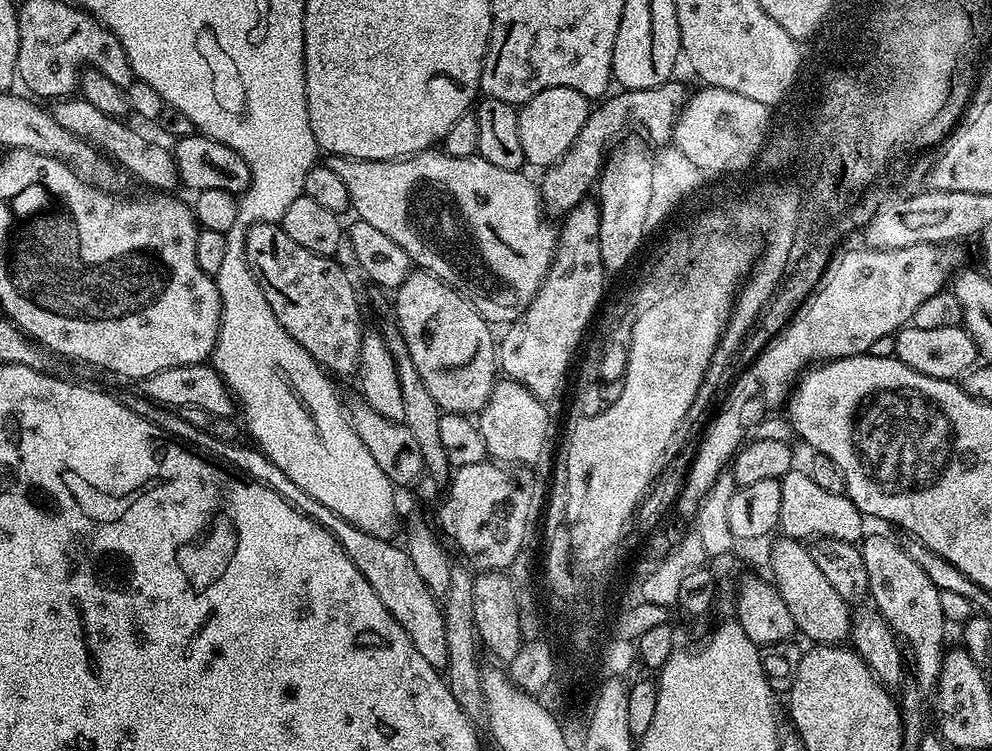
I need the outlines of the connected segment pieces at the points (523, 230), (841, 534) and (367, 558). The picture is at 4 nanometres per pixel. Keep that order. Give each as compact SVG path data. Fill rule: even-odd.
M443 150L417 152L415 156L405 156L398 160L352 160L348 156L329 155L326 163L338 174L338 178L342 178L342 182L346 182L351 211L353 213L356 211L355 215L359 219L370 222L370 226L375 226L377 230L382 230L382 234L394 238L394 242L398 242L398 246L402 246L402 250L406 250L406 254L417 269L432 272L439 280L445 280L446 283L458 289L476 307L476 311L488 321L489 325L507 326L514 323L528 309L530 302L534 302L534 298L546 278L548 268L552 265L552 257L556 255L558 232L555 227L552 229L544 221L546 212L542 207L542 197L537 185L531 184L524 177L523 171L502 170L502 166L494 166L494 162L486 162L486 158L482 158L478 154L475 156L449 156Z
M791 470L780 480L782 490L782 506L780 507L779 527L784 528L783 535L801 542L807 536L833 536L836 540L856 540L864 532L866 517L856 509L856 503L847 495L831 492L823 488L812 476L804 472Z
M186 430L179 441L196 455L222 461L231 467L236 466L241 473L246 472L249 479L264 484L274 489L281 497L287 500L293 507L299 509L304 515L318 521L327 528L343 547L347 556L358 566L359 572L370 582L370 586L378 594L379 600L383 602L393 618L399 622L407 636L414 642L415 649L431 665L438 670L445 669L448 664L448 648L446 638L446 624L444 611L441 603L432 591L426 586L422 576L410 561L407 551L400 545L394 546L387 539L370 535L352 524L346 523L340 516L326 506L322 506L314 498L310 498L289 476L271 459L259 449L244 446L232 446L222 440L216 440L212 435L198 430Z

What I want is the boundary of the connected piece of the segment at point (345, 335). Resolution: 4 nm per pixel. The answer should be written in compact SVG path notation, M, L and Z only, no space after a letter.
M279 223L251 224L244 234L244 256L248 266L260 282L266 302L270 302L270 310L282 322L282 326L294 337L307 352L315 358L316 363L329 373L337 372L340 376L357 375L360 367L360 304L356 301L356 292L352 289L352 280L344 273L339 259L330 256L319 256L306 246L298 246L294 238L284 233Z

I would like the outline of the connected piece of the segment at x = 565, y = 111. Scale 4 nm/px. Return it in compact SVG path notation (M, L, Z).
M550 86L534 98L527 100L518 112L518 138L522 138L522 150L529 165L537 164L540 170L558 163L580 137L590 111L589 97L566 86Z

